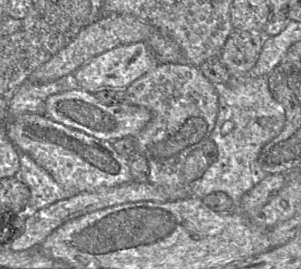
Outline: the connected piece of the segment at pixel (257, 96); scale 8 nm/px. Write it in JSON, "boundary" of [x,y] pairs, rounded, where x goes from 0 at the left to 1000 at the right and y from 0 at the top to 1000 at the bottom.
{"boundary":[[[834,271],[774,279],[754,309],[711,320],[724,357],[724,424],[694,517],[718,539],[721,591],[694,610],[658,669],[625,680],[645,688],[645,725],[674,732],[701,717],[741,714],[767,736],[787,773],[804,729],[887,654],[860,613],[857,584],[874,543],[940,480],[947,413],[904,357],[887,283],[844,283]]]}

